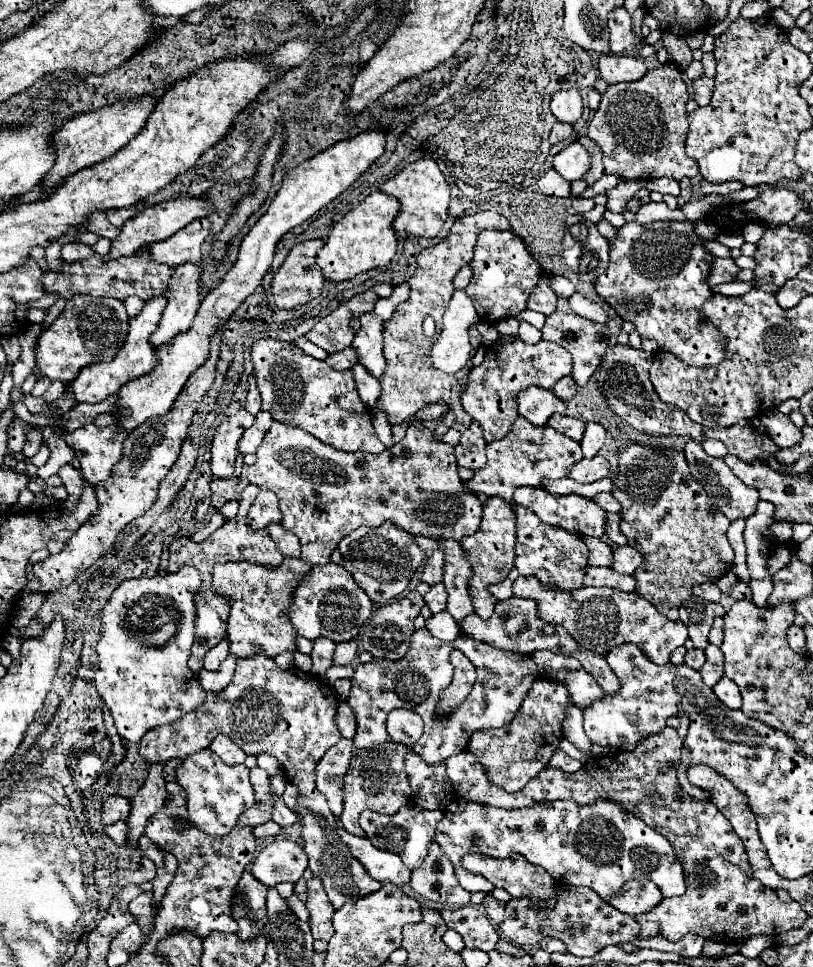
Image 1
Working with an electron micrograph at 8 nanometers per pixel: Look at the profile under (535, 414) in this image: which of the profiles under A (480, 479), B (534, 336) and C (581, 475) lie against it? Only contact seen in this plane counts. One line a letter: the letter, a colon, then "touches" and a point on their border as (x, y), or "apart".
A: touches (531, 422)
B: apart
C: apart

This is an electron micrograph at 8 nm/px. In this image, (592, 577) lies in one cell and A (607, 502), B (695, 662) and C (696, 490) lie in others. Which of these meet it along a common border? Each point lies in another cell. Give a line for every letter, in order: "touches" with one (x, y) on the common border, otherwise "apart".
A: apart
B: apart
C: touches (635, 582)

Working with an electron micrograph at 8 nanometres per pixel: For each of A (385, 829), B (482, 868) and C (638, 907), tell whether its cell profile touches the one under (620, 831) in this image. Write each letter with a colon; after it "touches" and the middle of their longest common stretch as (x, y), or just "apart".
A: touches (436, 826)
B: touches (502, 858)
C: touches (638, 880)

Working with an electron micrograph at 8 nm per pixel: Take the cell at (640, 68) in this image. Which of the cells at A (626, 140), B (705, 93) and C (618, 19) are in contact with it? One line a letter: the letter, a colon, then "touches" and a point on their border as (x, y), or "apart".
A: touches (630, 81)
B: apart
C: touches (617, 54)

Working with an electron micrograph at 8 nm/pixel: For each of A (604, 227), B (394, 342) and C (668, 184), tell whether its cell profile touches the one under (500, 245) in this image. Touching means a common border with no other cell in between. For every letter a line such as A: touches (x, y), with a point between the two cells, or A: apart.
A: apart
B: touches (479, 233)
C: apart

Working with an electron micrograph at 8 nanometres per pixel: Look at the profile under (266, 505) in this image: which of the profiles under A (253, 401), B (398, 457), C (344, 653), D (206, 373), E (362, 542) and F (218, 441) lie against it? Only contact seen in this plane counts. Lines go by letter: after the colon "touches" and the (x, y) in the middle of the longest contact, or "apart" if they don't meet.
A: apart
B: touches (278, 502)
C: apart
D: apart
E: apart
F: apart

